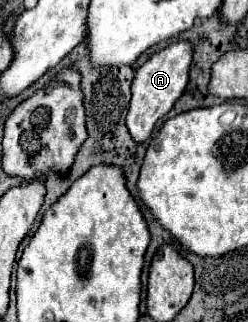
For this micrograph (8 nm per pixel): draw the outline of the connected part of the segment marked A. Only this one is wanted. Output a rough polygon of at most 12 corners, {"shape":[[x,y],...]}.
{"shape":[[178,41],[136,69],[126,117],[150,137],[188,83],[192,45]]}

